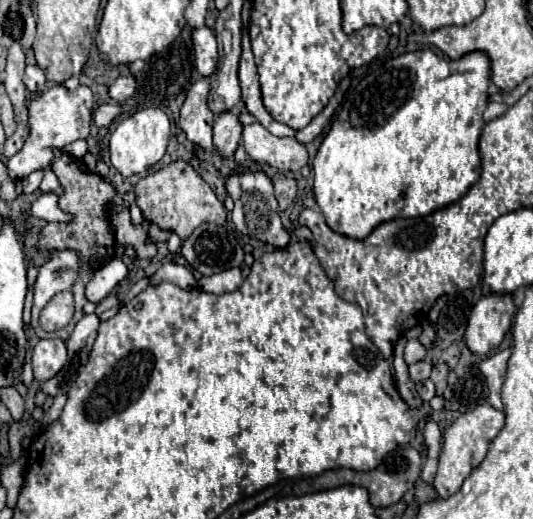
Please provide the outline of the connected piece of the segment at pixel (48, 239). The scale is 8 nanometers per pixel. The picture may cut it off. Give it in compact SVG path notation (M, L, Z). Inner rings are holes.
M62 154L52 162L52 172L56 174L60 186L64 188L64 194L58 200L58 206L64 212L72 212L76 216L74 222L70 224L60 224L60 222L50 222L40 236L40 248L42 250L62 250L62 248L74 248L80 252L84 258L94 260L98 266L110 262L114 254L114 238L110 236L112 226L108 220L108 206L112 196L116 194L112 184L104 180L98 174L88 174L80 168L80 162L68 154Z

